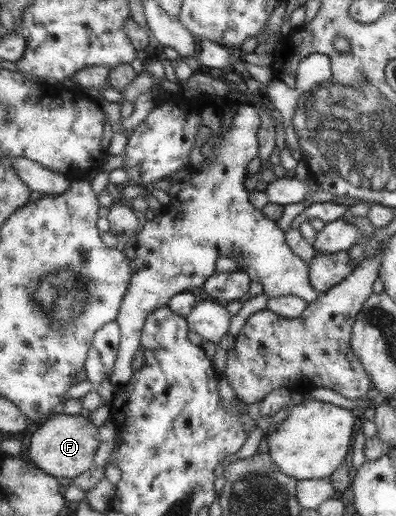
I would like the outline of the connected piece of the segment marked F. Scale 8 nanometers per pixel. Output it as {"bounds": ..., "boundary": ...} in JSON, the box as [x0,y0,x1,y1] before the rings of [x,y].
{"bounds":[28,412,102,479],"boundary":[[[61,412],[48,419],[30,438],[28,456],[32,464],[42,468],[51,476],[74,479],[95,466],[96,454],[102,443],[100,429],[90,419],[79,414]]]}

